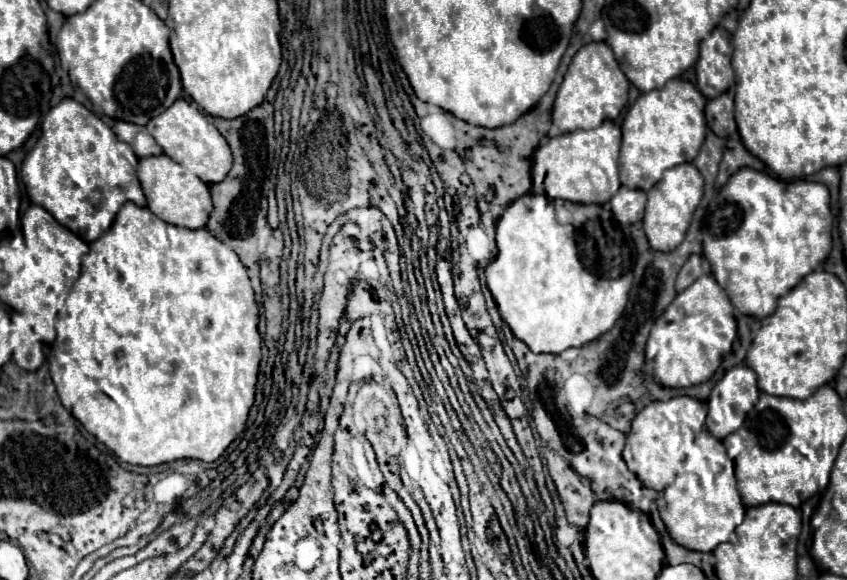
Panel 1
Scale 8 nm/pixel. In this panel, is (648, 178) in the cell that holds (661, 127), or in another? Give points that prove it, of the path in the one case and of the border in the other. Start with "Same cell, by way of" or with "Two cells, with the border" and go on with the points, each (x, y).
Same cell, by way of (656, 150)

